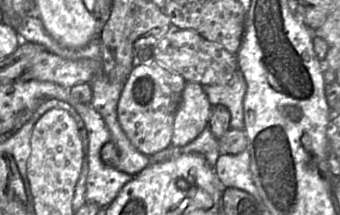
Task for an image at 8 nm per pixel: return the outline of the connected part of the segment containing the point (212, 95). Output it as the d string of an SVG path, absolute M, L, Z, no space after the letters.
M238 69L223 85L207 85L204 91L211 105L222 104L231 114L230 129L244 129L243 101L247 86L242 71Z

